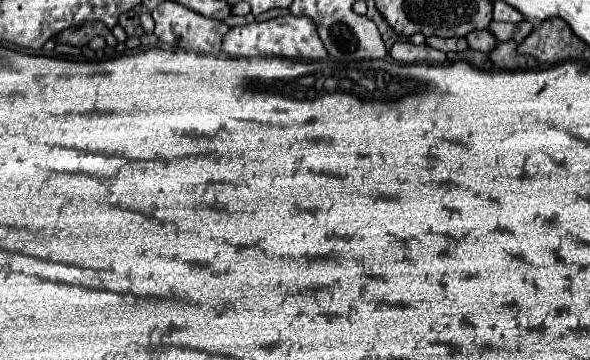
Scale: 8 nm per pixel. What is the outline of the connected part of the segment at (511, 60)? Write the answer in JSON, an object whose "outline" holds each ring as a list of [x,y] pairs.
{"outline":[[[501,42],[497,48],[489,54],[491,62],[499,70],[515,70],[517,68],[517,44],[515,42]]]}

